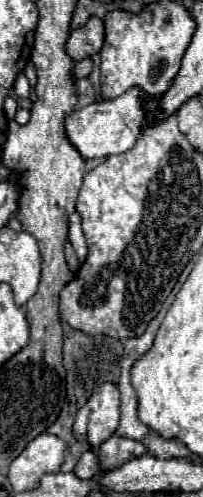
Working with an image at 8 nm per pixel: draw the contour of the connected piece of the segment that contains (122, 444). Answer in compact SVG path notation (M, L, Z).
M111 436L109 440L105 440L99 446L99 464L101 464L101 470L117 468L119 464L123 464L123 460L141 456L145 452L147 452L145 444L141 444L137 440L127 440L127 438Z

